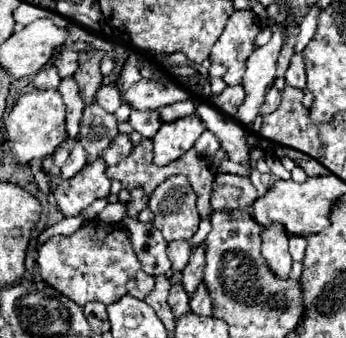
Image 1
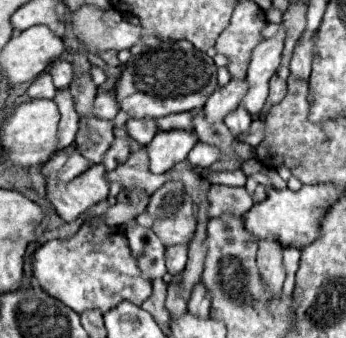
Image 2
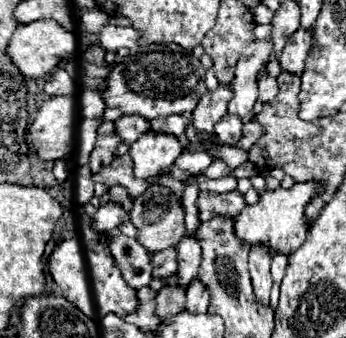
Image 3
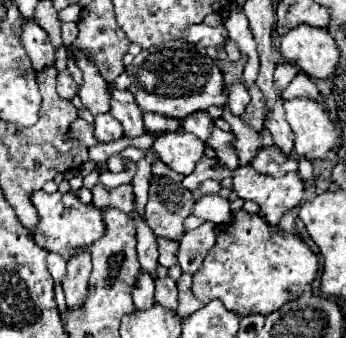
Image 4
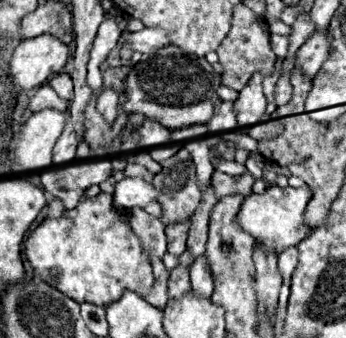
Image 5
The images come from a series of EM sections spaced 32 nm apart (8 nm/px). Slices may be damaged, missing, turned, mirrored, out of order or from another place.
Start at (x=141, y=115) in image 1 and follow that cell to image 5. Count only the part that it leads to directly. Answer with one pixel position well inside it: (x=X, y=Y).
(x=152, y=134)

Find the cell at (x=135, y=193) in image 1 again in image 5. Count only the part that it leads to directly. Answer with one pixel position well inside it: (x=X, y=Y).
(x=134, y=169)

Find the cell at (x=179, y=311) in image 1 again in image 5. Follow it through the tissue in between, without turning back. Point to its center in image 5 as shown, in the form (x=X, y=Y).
(x=180, y=282)

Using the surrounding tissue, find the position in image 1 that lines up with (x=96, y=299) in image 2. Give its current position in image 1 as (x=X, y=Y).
(x=99, y=293)

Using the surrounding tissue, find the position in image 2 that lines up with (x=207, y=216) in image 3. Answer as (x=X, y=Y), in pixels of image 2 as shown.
(x=218, y=211)

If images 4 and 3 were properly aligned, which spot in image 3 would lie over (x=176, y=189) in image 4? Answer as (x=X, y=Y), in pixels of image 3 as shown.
(x=152, y=195)

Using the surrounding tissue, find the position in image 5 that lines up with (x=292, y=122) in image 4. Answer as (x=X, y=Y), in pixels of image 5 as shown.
(x=55, y=135)

